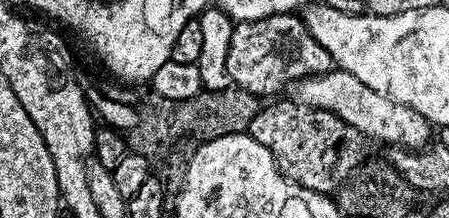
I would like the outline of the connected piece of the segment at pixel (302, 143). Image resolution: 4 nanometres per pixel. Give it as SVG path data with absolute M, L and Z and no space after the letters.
M295 99L287 100L276 101L273 105L261 104L258 115L254 115L254 119L250 119L248 133L255 141L262 143L262 147L266 147L266 151L270 151L276 168L280 170L282 175L286 175L294 183L315 193L335 194L346 178L359 165L365 164L364 144L366 144L366 138L364 134L359 133L354 127L350 127L350 123L346 123L341 117L330 111L310 107Z

